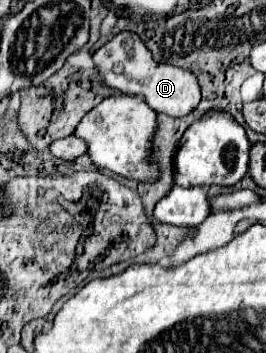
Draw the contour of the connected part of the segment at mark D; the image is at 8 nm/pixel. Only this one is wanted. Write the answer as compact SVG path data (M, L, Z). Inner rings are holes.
M125 31L115 35L109 43L105 43L93 53L93 61L109 87L125 95L143 95L147 105L155 113L183 117L191 113L201 101L201 87L197 83L197 77L189 69L155 63L151 51L145 47L145 43L139 39L137 33Z

